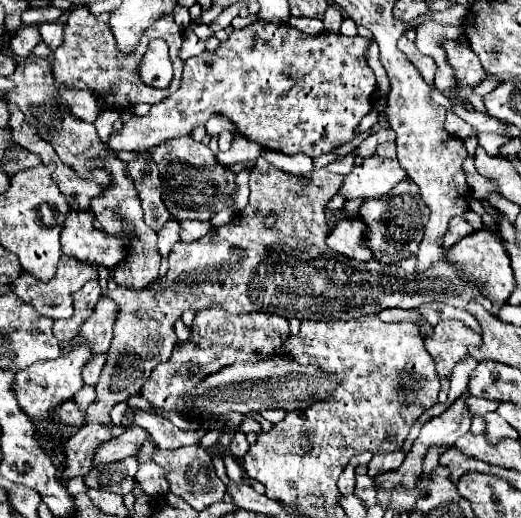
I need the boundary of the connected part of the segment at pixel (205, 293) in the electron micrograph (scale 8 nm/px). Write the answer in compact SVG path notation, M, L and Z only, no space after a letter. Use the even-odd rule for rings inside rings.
M259 164L253 172L251 172L251 180L249 180L249 204L245 210L235 214L235 218L223 226L223 228L211 228L204 236L186 244L179 241L173 246L169 254L169 272L163 280L155 280L151 288L137 292L137 290L123 290L121 286L115 284L115 280L109 280L109 288L105 290L109 294L109 298L113 298L119 306L119 314L117 314L117 322L113 328L113 342L107 354L107 362L103 368L103 374L99 378L97 384L97 396L95 402L87 408L87 426L83 426L77 434L73 434L67 444L65 444L65 464L63 464L63 472L59 476L59 480L63 484L67 484L71 478L85 478L91 470L91 458L95 454L95 448L105 442L109 438L109 430L103 428L103 422L109 422L109 410L121 402L127 400L133 394L139 394L143 382L149 378L149 374L153 372L153 368L161 362L167 362L167 358L171 356L171 350L177 344L177 336L173 332L173 324L177 318L181 318L181 314L185 310L201 310L201 308L209 308L209 306L221 306L223 310L231 312L231 314L249 314L249 312L269 312L269 314L279 314L287 320L291 318L299 318L299 320L351 320L351 318L359 318L365 314L375 314L383 308L417 308L421 302L445 302L449 306L455 308L465 308L477 294L479 288L473 282L467 282L463 278L463 274L459 272L457 264L443 260L439 262L433 270L427 270L425 274L405 274L401 266L383 266L375 260L371 262L357 262L357 260L349 260L343 256L323 256L325 252L329 252L325 238L331 230L327 216L325 216L325 206L327 202L339 192L339 186L343 186L343 182L339 182L339 176L329 172L327 168L313 168L311 172L295 176L287 174L271 164ZM267 215L275 216L275 226L273 228L265 228L263 226L263 218ZM271 238L283 238L281 244L277 244L275 248L269 248L269 240ZM293 238L311 238L311 260L301 260L301 252L293 250Z

